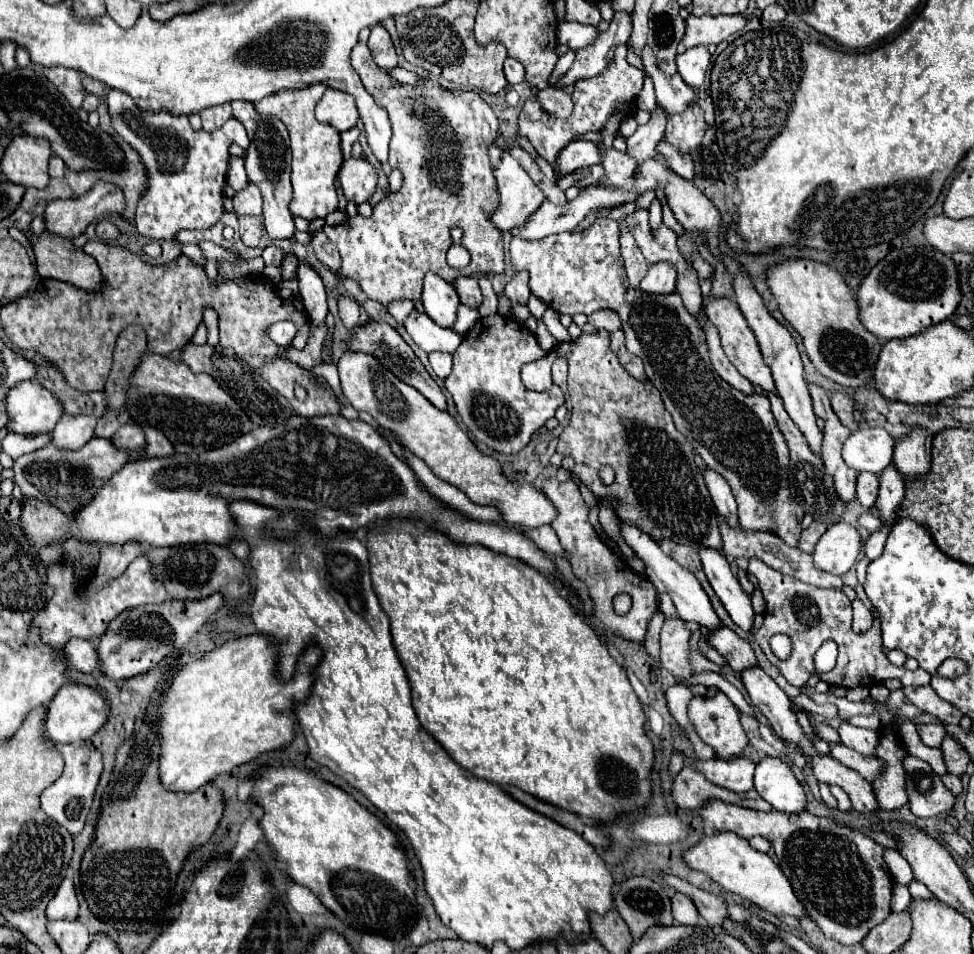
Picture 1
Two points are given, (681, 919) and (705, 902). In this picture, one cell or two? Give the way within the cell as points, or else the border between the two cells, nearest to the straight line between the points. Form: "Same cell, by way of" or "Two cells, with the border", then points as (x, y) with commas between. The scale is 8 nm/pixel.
Two cells, with the border (674, 892), (685, 893), (693, 899), (703, 923)

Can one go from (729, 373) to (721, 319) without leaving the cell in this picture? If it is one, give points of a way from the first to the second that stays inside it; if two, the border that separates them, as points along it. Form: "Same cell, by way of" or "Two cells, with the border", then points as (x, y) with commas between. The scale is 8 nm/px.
Two cells, with the border (708, 323), (714, 325), (718, 330), (722, 349), (724, 349), (724, 353), (728, 356), (730, 363), (746, 379), (749, 379), (754, 386)

